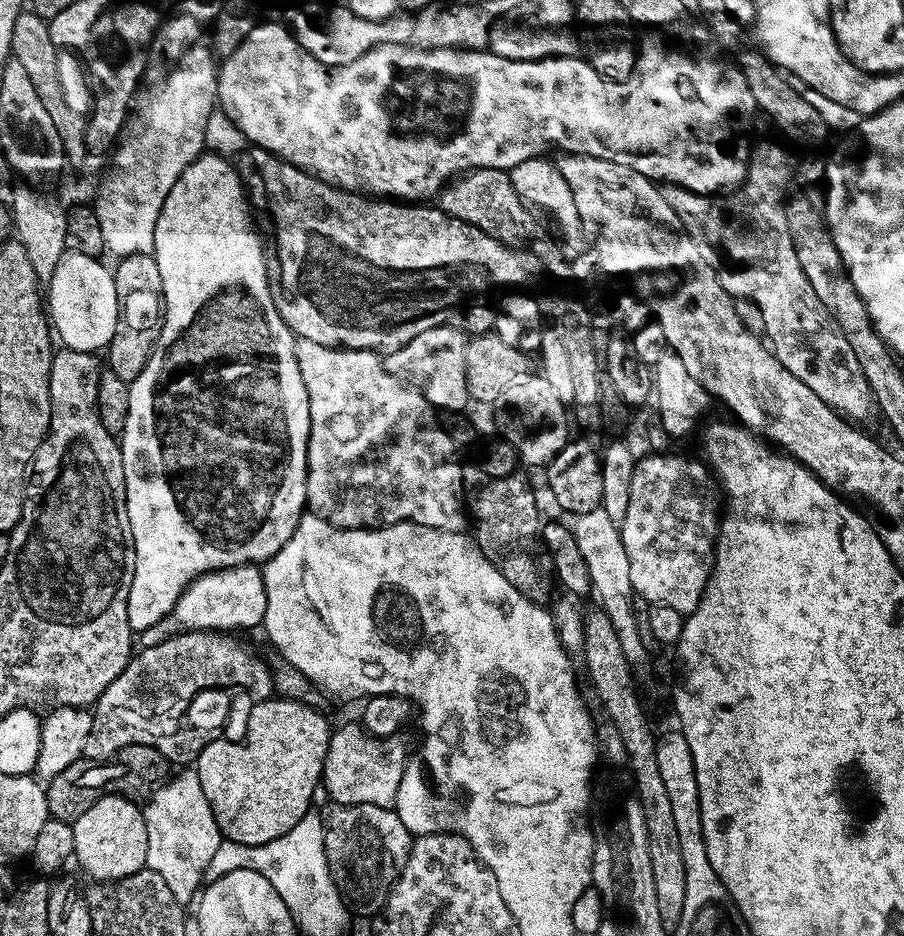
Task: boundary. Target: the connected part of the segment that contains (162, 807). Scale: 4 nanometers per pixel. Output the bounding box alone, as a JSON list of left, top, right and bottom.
[142,771,222,906]

